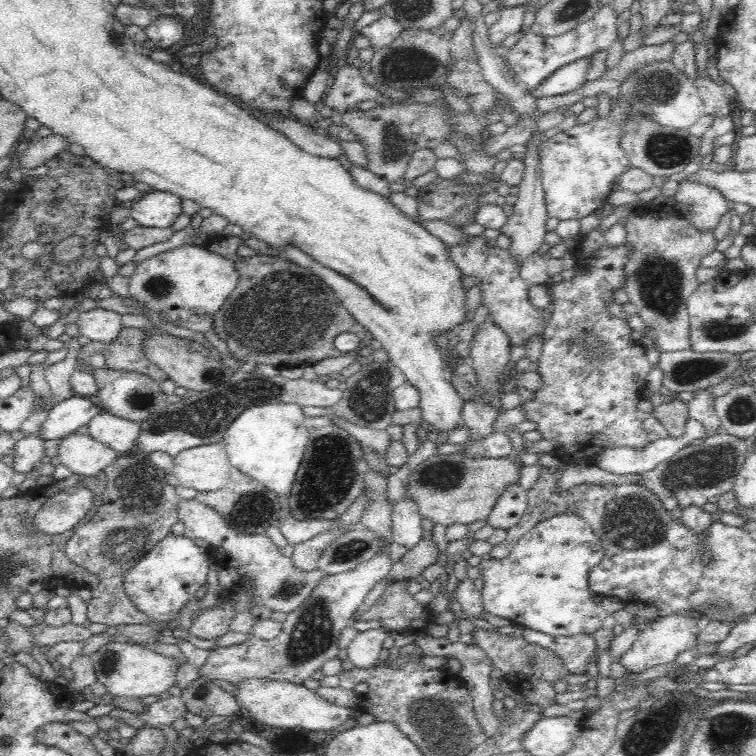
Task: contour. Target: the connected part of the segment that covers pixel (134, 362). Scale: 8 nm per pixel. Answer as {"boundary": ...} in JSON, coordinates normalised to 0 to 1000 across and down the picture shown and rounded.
{"boundary":[[[163,433],[156,447],[136,463],[139,487],[188,495],[214,508],[224,497],[193,471],[190,451],[197,442],[188,435]]]}

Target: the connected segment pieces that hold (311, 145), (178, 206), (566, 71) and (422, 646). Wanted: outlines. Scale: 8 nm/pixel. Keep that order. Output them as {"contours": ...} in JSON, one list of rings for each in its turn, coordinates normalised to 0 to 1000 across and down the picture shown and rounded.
{"contours":[[[[360,153],[360,156],[349,157],[348,161],[378,179],[388,189],[392,189],[392,193],[407,200],[411,205],[447,212],[458,206],[448,184],[440,184],[429,175],[405,167],[392,156],[388,159],[388,156]]],[[[224,254],[192,255],[171,278],[185,299],[222,302],[241,283],[241,262]]],[[[767,78],[730,97],[717,111],[705,122],[708,128],[741,127],[753,122],[759,122],[772,114],[778,107],[778,93],[780,93],[782,78]]],[[[550,841],[549,849],[553,854],[553,860],[561,866],[566,868],[590,868],[603,870],[603,873],[608,874],[611,880],[611,886],[608,896],[611,901],[618,906],[620,918],[626,923],[628,943],[631,951],[638,959],[638,964],[640,966],[643,976],[653,975],[660,967],[660,952],[659,948],[652,942],[651,927],[655,925],[653,919],[651,919],[651,911],[648,907],[648,890],[652,888],[652,880],[647,873],[647,868],[644,861],[640,861],[635,856],[630,853],[618,853],[611,849],[603,848],[597,849],[591,844],[569,844],[560,843],[553,844]]]]}

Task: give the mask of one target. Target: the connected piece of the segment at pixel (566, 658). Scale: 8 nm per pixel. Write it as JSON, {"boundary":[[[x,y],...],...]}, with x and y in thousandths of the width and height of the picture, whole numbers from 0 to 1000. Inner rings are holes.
{"boundary":[[[690,829],[690,845],[698,852],[730,861],[746,877],[751,892],[762,892],[762,894],[775,892],[778,876],[780,876],[780,870],[786,865],[786,858],[790,857],[782,839],[731,843],[726,839],[717,839],[709,836],[709,833]]]}

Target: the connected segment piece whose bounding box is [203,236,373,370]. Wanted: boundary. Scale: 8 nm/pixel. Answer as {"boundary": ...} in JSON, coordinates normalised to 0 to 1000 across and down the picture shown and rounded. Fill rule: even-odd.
{"boundary":[[[286,312],[269,324],[282,336],[312,349],[317,361],[315,378],[286,415],[282,429],[283,439],[299,452],[313,478],[337,479],[370,489],[425,481],[437,474],[455,471],[442,459],[440,451],[455,439],[470,439],[475,444],[475,462],[489,459],[493,448],[489,439],[474,431],[442,385],[421,365],[365,336],[320,341],[313,331],[321,323],[323,313]]]}

